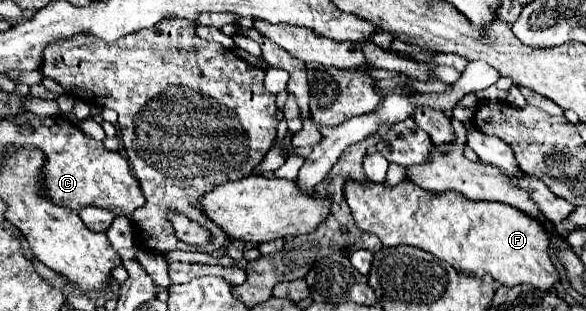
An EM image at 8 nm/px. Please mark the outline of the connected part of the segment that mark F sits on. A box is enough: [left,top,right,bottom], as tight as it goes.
[345,179,559,291]

